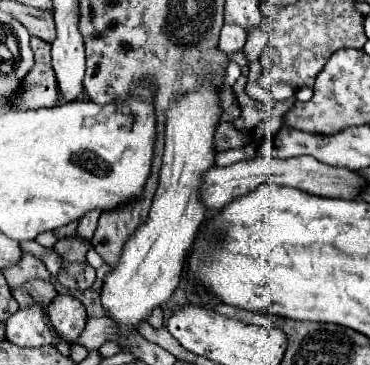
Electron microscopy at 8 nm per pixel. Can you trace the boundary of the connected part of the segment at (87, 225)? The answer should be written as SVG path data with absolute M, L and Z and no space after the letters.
M94 210L94 212L88 212L88 214L80 220L76 234L80 234L80 240L82 240L82 242L90 242L90 240L92 240L92 234L94 234L94 230L96 230L96 222L98 222L98 212L96 212L96 210Z

